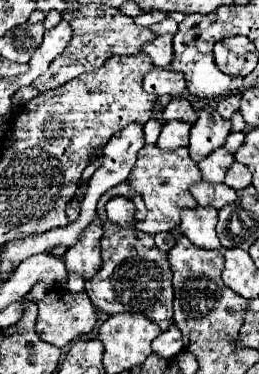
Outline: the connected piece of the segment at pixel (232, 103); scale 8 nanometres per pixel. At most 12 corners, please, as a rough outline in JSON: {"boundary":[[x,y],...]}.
{"boundary":[[240,95],[218,101],[218,113],[226,119],[238,111]]}

